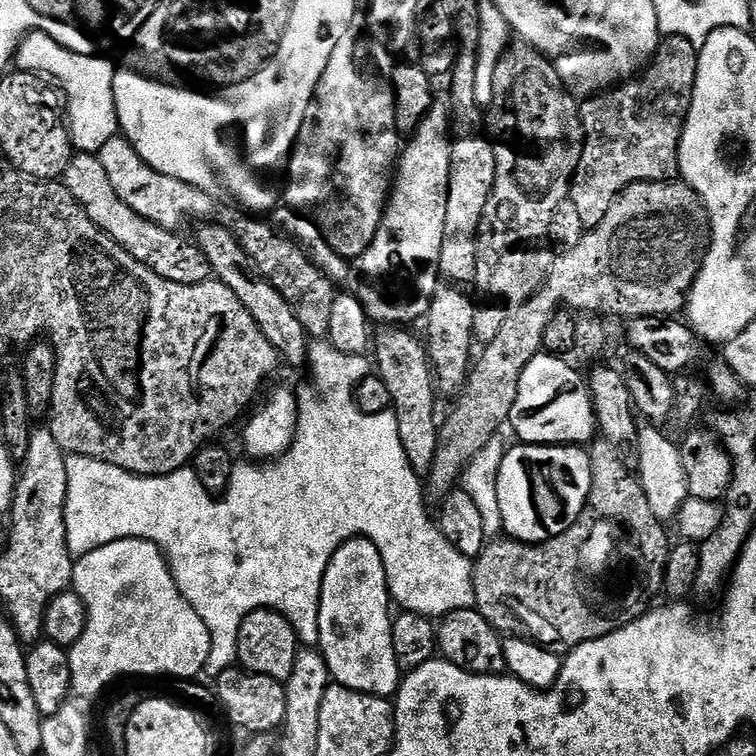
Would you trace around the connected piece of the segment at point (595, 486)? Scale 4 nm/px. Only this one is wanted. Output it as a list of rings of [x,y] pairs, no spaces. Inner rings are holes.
[[[602,434],[591,441],[587,454],[592,485],[588,504],[574,526],[541,544],[524,544],[511,538],[493,539],[474,560],[472,581],[478,611],[491,624],[499,625],[500,604],[509,608],[513,622],[524,623],[528,627],[527,635],[544,646],[575,646],[617,632],[649,611],[654,604],[652,599],[661,595],[664,586],[670,539],[664,529],[667,527],[654,518],[654,510],[646,502],[646,490],[642,490],[639,475],[628,469],[629,461]]]

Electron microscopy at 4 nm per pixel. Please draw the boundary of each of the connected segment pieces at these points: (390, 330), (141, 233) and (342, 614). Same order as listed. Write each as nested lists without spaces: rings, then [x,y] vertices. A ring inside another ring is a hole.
[[[388,326],[383,329],[380,337],[375,337],[374,350],[376,346],[376,368],[375,371],[386,382],[386,390],[390,390],[392,407],[390,411],[396,416],[398,422],[398,438],[402,438],[402,450],[406,450],[406,458],[416,475],[427,477],[430,466],[434,466],[434,454],[440,445],[440,424],[436,420],[436,396],[438,388],[434,383],[432,362],[428,359],[427,347],[416,336],[411,336],[409,329],[404,326]]]
[[[91,152],[73,154],[64,171],[62,182],[66,190],[70,190],[78,206],[86,212],[90,222],[94,222],[94,226],[98,226],[98,230],[105,232],[111,240],[122,245],[135,260],[142,262],[142,266],[154,270],[158,278],[166,278],[179,284],[200,284],[212,276],[208,259],[191,239],[183,240],[177,231],[159,228],[140,214],[134,214],[134,210],[126,206],[126,202],[118,198],[118,194],[114,194],[114,186],[110,186],[110,178],[106,170],[102,170],[99,155]]]
[[[364,537],[347,540],[327,564],[319,598],[318,650],[335,683],[384,699],[399,691],[402,669],[394,653],[390,606],[381,552]]]

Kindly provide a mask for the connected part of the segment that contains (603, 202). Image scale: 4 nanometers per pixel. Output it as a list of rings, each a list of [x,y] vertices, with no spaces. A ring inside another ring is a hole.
[[[665,36],[642,74],[580,104],[584,153],[572,180],[570,199],[586,230],[606,218],[614,198],[631,184],[663,184],[680,176],[680,139],[692,105],[699,61],[698,49],[686,38]]]

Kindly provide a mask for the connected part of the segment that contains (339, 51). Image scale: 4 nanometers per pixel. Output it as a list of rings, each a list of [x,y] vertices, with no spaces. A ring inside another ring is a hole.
[[[347,32],[338,46],[334,46],[334,54],[330,54],[330,62],[326,62],[326,70],[322,70],[322,78],[314,90],[314,98],[310,106],[306,106],[302,128],[298,130],[296,145],[292,147],[292,155],[286,165],[288,185],[284,192],[282,188],[283,199],[284,196],[288,199],[285,200],[287,207],[308,217],[324,233],[331,248],[345,258],[363,256],[376,236],[402,151],[402,137],[396,130],[394,118],[393,53],[383,48],[371,35],[361,32]]]

